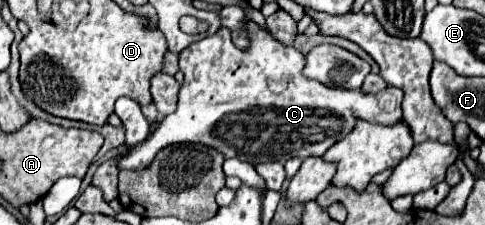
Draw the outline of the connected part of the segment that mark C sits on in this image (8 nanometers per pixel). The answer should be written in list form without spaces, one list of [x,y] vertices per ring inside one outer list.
[[[246,21],[244,29],[250,37],[248,49],[238,49],[232,43],[232,31],[222,27],[214,35],[204,37],[202,41],[196,41],[180,51],[180,71],[184,73],[184,83],[178,97],[178,109],[172,115],[166,115],[146,141],[126,147],[126,153],[118,163],[120,169],[144,169],[154,159],[156,151],[174,143],[202,143],[214,147],[226,159],[236,157],[252,165],[266,161],[284,163],[292,157],[304,159],[310,155],[324,155],[326,149],[350,133],[356,119],[386,125],[398,123],[402,119],[400,105],[404,91],[398,87],[386,87],[374,95],[366,95],[362,91],[330,89],[318,81],[302,77],[304,55],[300,51],[282,45],[254,21]]]

